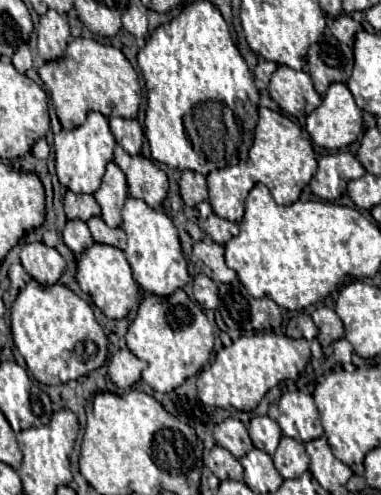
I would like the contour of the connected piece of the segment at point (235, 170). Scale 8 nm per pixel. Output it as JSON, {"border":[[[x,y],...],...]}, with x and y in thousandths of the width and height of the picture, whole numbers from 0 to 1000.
{"border":[[[682,218],[677,226],[682,226],[682,242],[672,255],[667,291],[654,303],[651,317],[630,323],[622,333],[551,347],[541,356],[546,408],[562,432],[604,448],[635,444],[640,404],[672,368],[693,368],[714,388],[719,404],[740,416],[756,416],[761,408],[782,404],[793,380],[814,368],[814,360],[824,356],[824,343],[835,343],[822,291],[787,255],[777,255],[761,238],[751,238],[735,226],[714,226],[703,218]]]}

